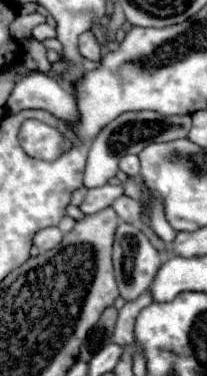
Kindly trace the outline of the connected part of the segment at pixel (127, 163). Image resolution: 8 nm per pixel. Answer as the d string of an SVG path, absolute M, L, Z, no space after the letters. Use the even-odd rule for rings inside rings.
M124 155L124 159L120 159L120 169L122 169L126 175L130 175L130 177L140 175L138 155Z

